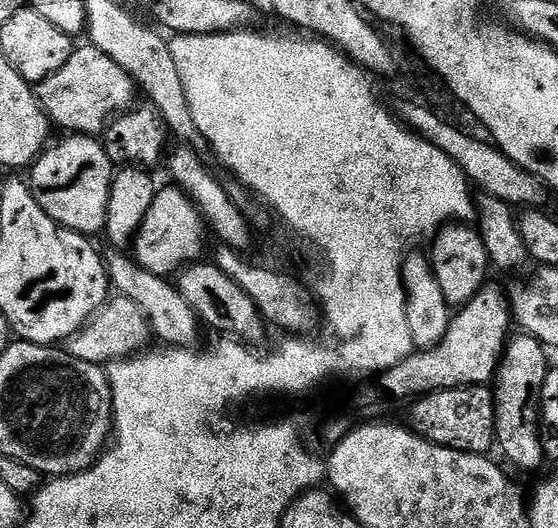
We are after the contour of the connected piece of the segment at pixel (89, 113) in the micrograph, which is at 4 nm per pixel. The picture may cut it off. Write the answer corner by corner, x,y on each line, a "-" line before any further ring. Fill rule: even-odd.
92,44
84,45
74,49
71,60
67,60
59,72
36,83
35,93
54,127
62,126
65,132
74,134
97,136
114,115
134,105
135,87
133,77
123,72
123,68
119,68
111,56
99,52

